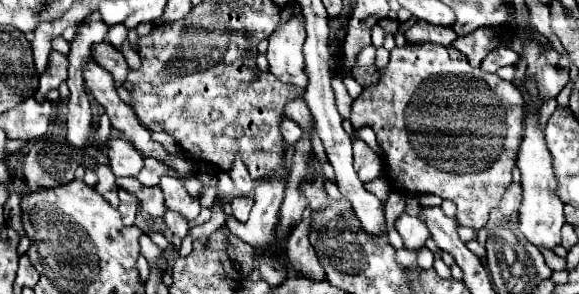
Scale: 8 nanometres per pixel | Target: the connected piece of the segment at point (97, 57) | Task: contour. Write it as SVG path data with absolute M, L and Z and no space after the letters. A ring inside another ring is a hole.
M105 41L105 43L91 47L91 57L95 63L99 63L103 69L107 69L113 75L115 87L119 87L125 81L129 67L127 67L127 61L119 49L115 49L113 45L109 45Z

